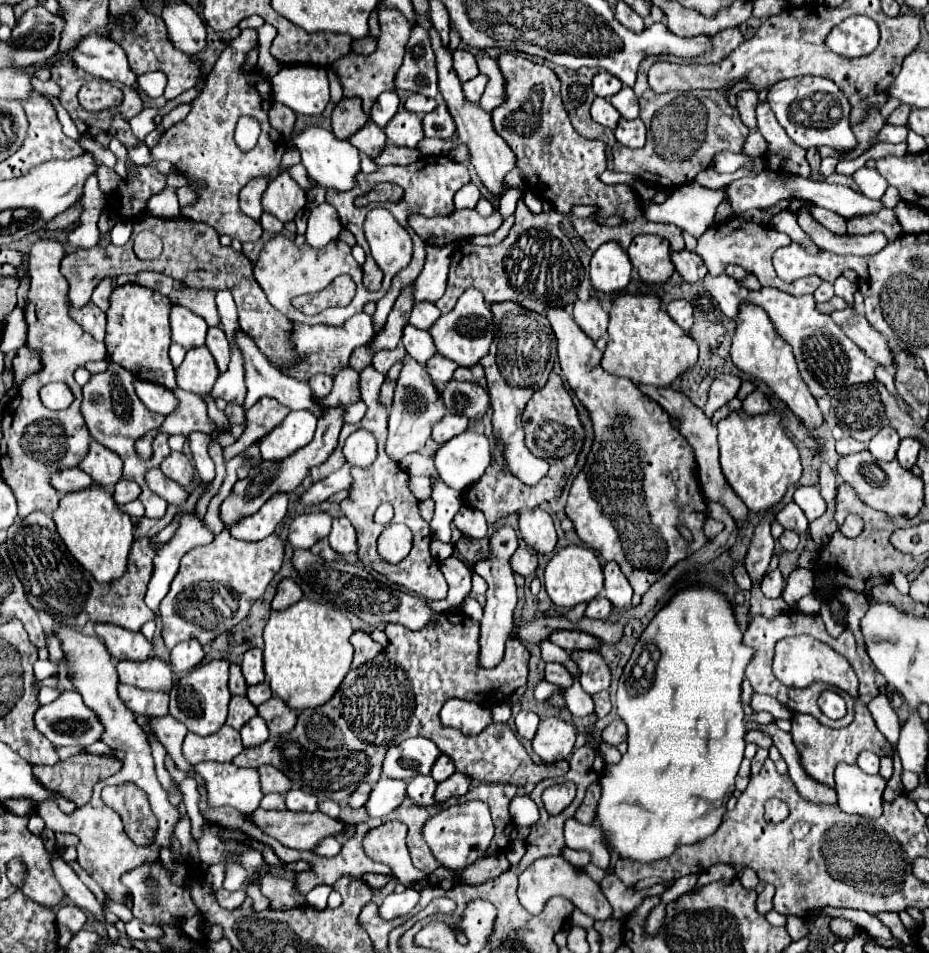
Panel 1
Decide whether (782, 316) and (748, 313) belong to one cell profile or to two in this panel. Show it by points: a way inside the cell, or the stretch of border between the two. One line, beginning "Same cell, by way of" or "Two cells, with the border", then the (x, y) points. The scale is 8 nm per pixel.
Two cells, with the border (735, 320), (738, 316), (738, 309), (743, 302), (752, 302), (765, 309), (780, 337), (792, 346), (800, 375), (810, 391)

